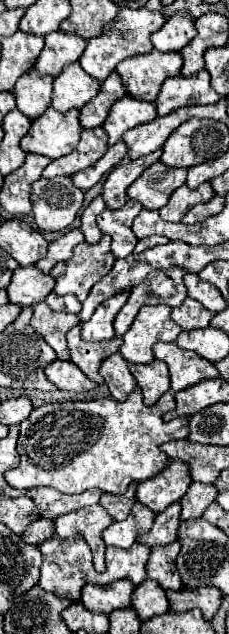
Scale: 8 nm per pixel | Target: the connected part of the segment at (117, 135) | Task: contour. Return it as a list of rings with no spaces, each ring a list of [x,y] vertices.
[[[131,95],[121,97],[117,103],[113,103],[113,107],[109,109],[109,115],[103,123],[103,129],[109,135],[109,145],[115,145],[117,141],[121,141],[123,133],[141,125],[141,123],[149,123],[155,119],[155,103],[147,103],[147,101],[139,101],[133,99]]]

